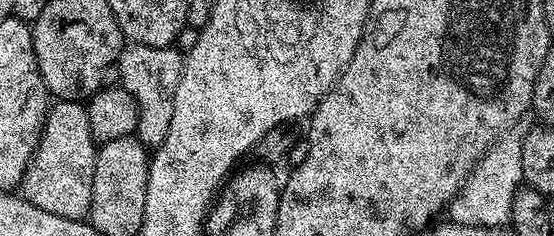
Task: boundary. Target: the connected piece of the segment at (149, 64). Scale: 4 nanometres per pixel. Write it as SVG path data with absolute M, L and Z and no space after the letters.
M129 43L122 48L121 56L115 62L115 69L121 72L120 88L126 89L137 101L139 123L135 136L146 147L159 146L167 135L174 110L172 101L180 81L182 60L182 54L173 47L164 49Z

